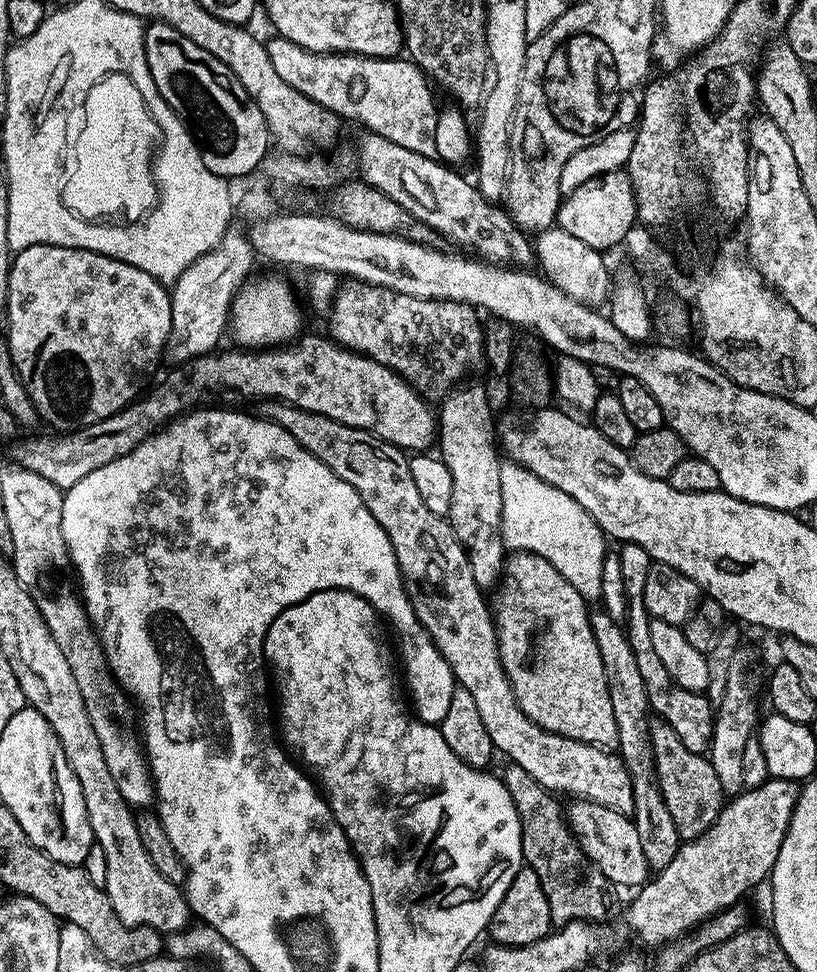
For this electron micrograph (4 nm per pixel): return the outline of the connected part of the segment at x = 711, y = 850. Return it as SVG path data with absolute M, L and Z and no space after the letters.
M775 778L767 779L757 788L749 788L733 795L725 803L716 821L698 838L683 841L678 854L674 854L674 859L655 873L656 880L655 876L649 879L635 893L637 896L633 898L632 905L624 916L629 930L644 944L663 946L689 935L716 913L739 905L740 899L755 884L760 884L763 880L765 883L771 877L772 867L786 838L786 830L792 821L792 811L799 797L800 788L793 781Z

